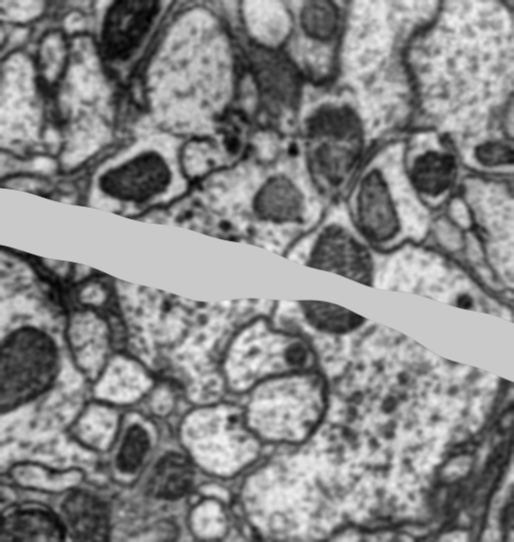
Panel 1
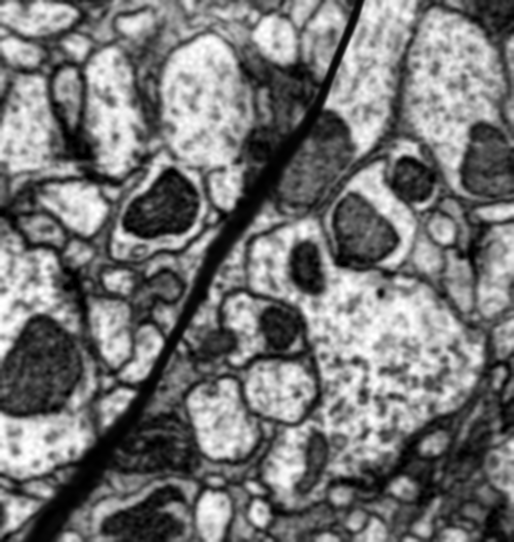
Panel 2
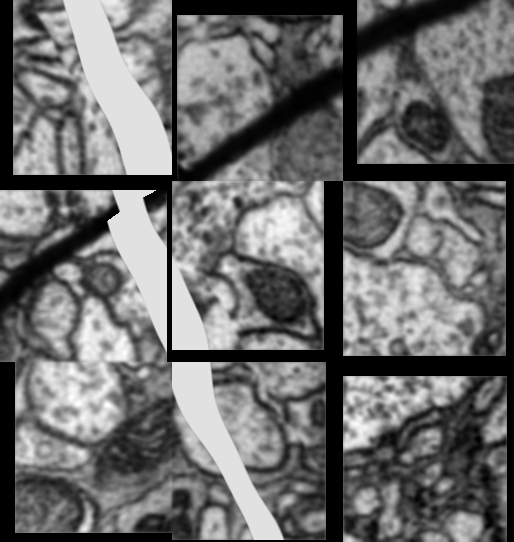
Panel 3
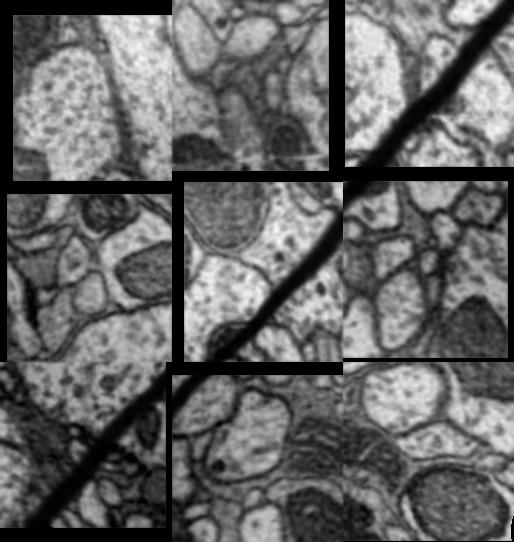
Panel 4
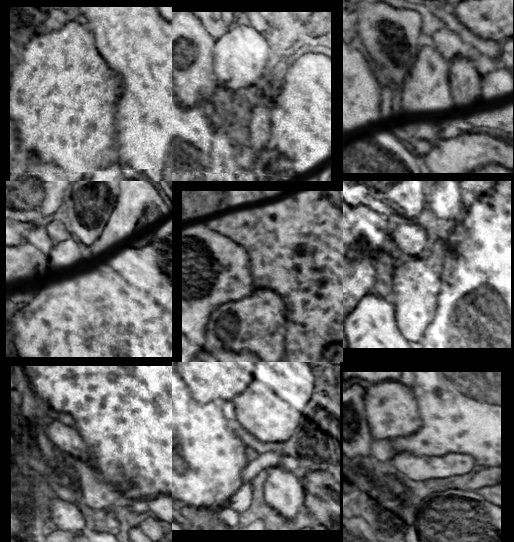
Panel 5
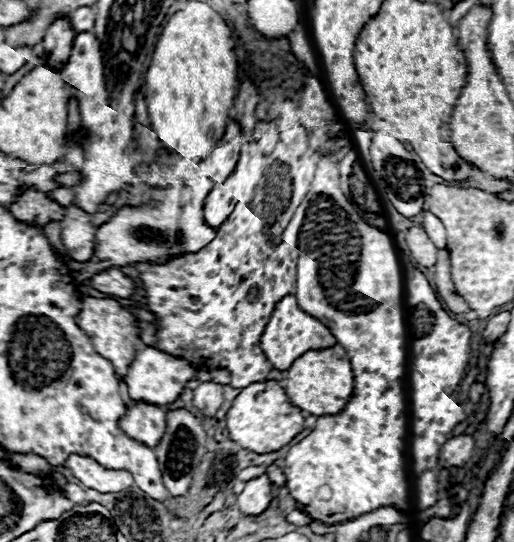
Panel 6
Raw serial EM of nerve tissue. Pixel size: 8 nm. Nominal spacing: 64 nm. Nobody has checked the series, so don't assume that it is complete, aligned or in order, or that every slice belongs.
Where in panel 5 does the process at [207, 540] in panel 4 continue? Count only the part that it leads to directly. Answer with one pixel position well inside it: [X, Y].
[241, 499]

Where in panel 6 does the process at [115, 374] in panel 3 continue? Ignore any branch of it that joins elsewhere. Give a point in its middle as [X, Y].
[145, 424]

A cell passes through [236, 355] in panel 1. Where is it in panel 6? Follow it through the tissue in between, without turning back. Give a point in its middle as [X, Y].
[289, 334]

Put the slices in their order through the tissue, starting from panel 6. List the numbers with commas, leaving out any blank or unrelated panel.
6, 1, 5, 2, 4, 3

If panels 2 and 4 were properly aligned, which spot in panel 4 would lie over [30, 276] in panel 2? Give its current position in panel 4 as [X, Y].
[488, 253]

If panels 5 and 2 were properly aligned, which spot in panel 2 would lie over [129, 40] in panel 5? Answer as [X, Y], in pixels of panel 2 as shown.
[384, 20]

